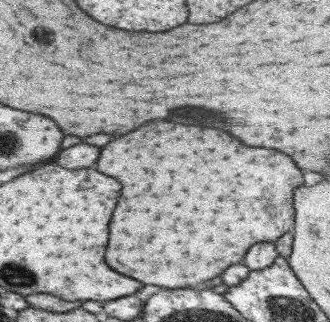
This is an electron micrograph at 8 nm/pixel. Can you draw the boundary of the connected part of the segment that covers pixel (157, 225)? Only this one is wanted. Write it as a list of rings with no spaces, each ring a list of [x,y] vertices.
[[[149,120],[103,146],[97,170],[123,184],[109,222],[107,266],[137,282],[161,288],[204,286],[199,282],[219,277],[227,266],[241,263],[251,244],[273,242],[291,231],[293,188],[303,184],[301,170],[289,156],[277,150],[243,146],[221,130],[199,130],[197,126],[181,126],[165,120]]]

